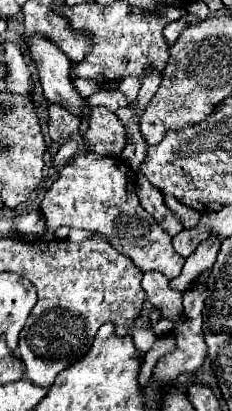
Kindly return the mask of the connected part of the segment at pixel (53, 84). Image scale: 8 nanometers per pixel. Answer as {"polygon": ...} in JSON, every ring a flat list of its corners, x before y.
{"polygon":[[35,34,27,42,27,46,33,56,33,62,37,64,47,102,63,106,79,120,87,120,91,114,91,104,77,92,77,88,71,82,71,60,53,42,41,38,39,34]]}

